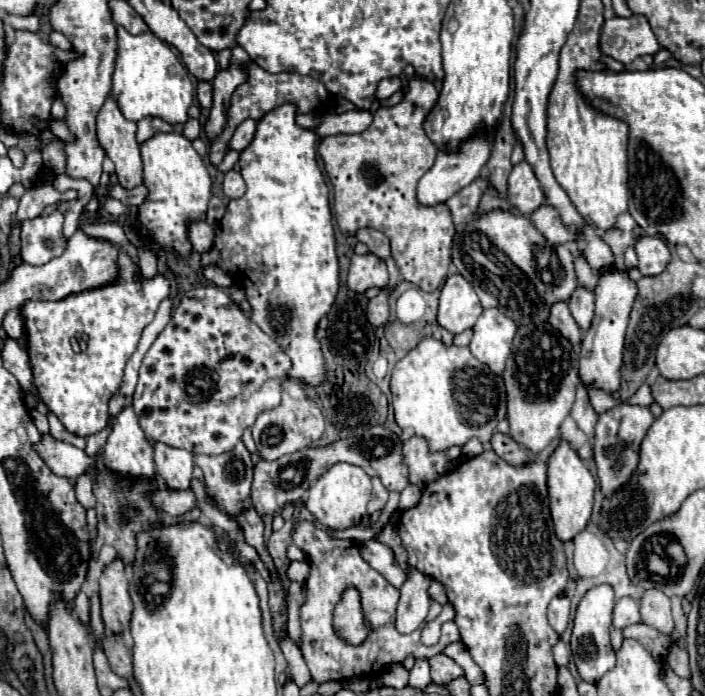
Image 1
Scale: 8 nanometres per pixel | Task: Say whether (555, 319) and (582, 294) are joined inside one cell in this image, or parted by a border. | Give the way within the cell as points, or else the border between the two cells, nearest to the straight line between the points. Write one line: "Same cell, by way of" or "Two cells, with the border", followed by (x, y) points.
Two cells, with the border (568, 302), (568, 307), (570, 308), (570, 313), (572, 314), (574, 321), (576, 321), (578, 327), (580, 327), (580, 329), (584, 333)

